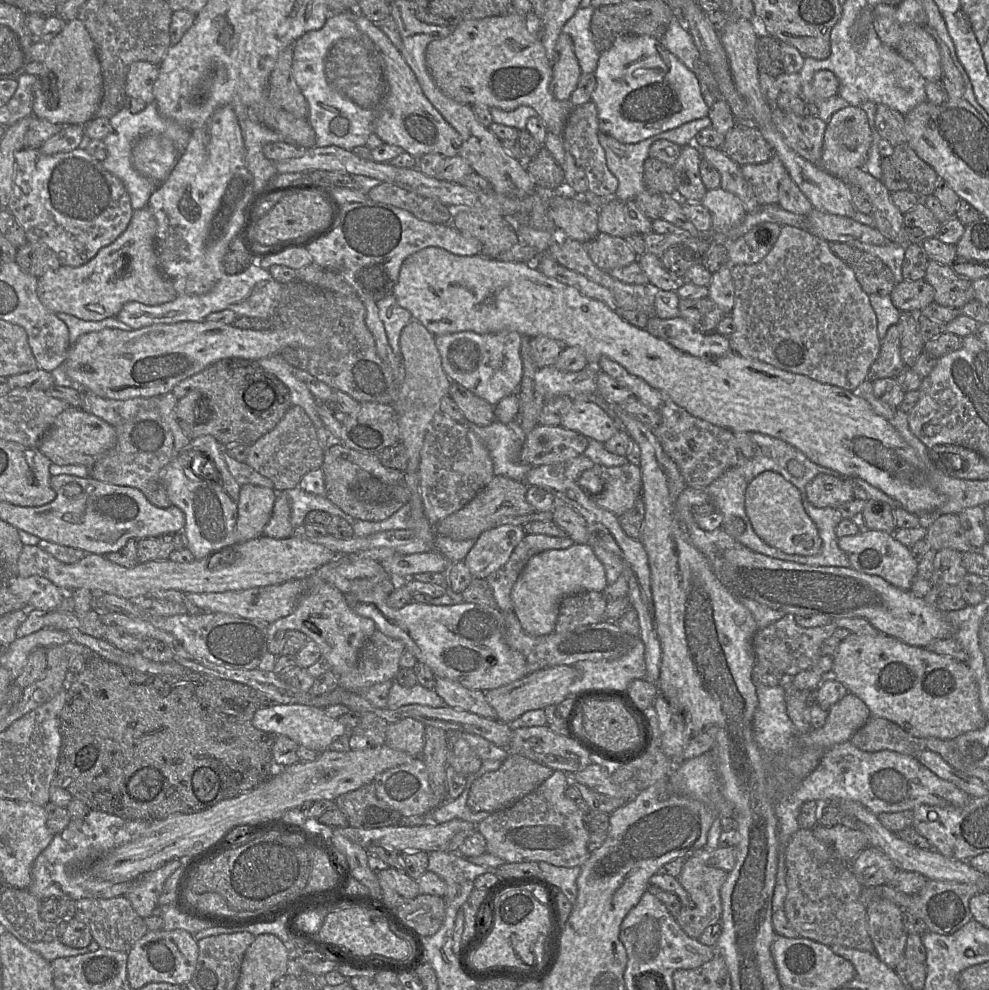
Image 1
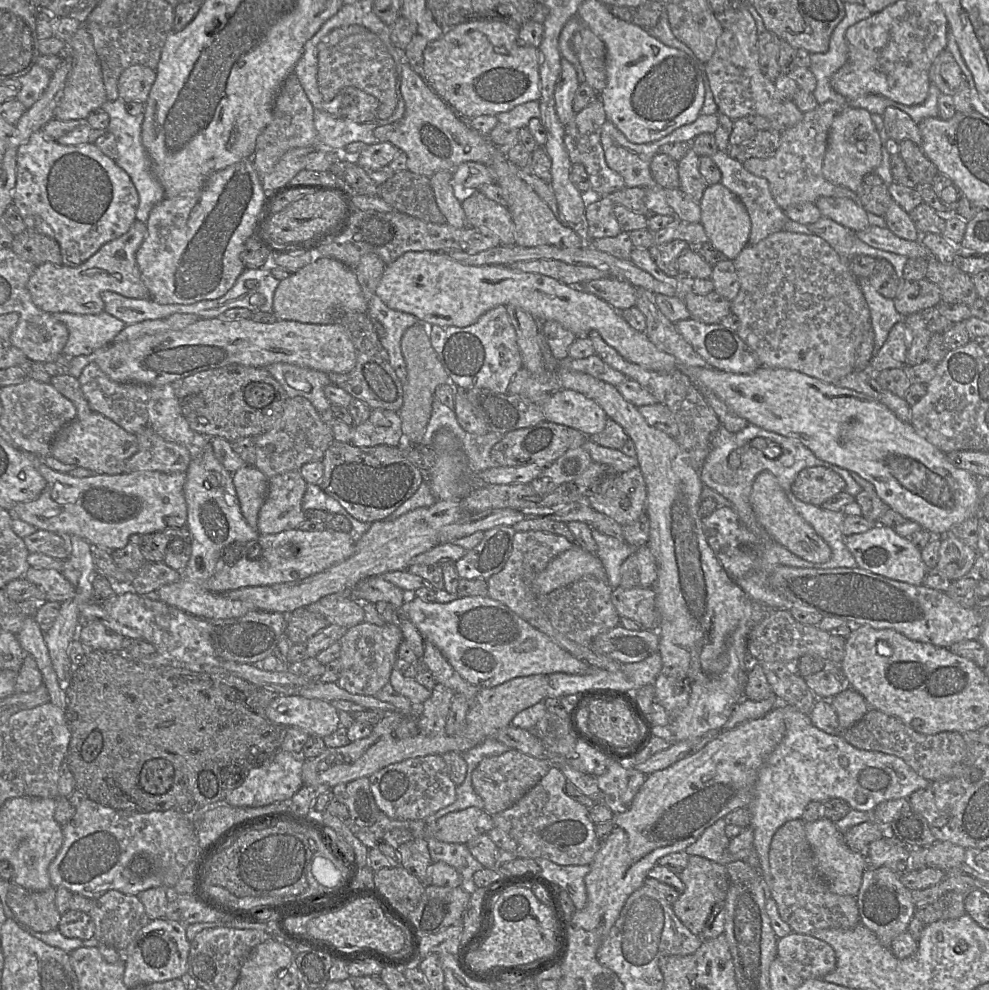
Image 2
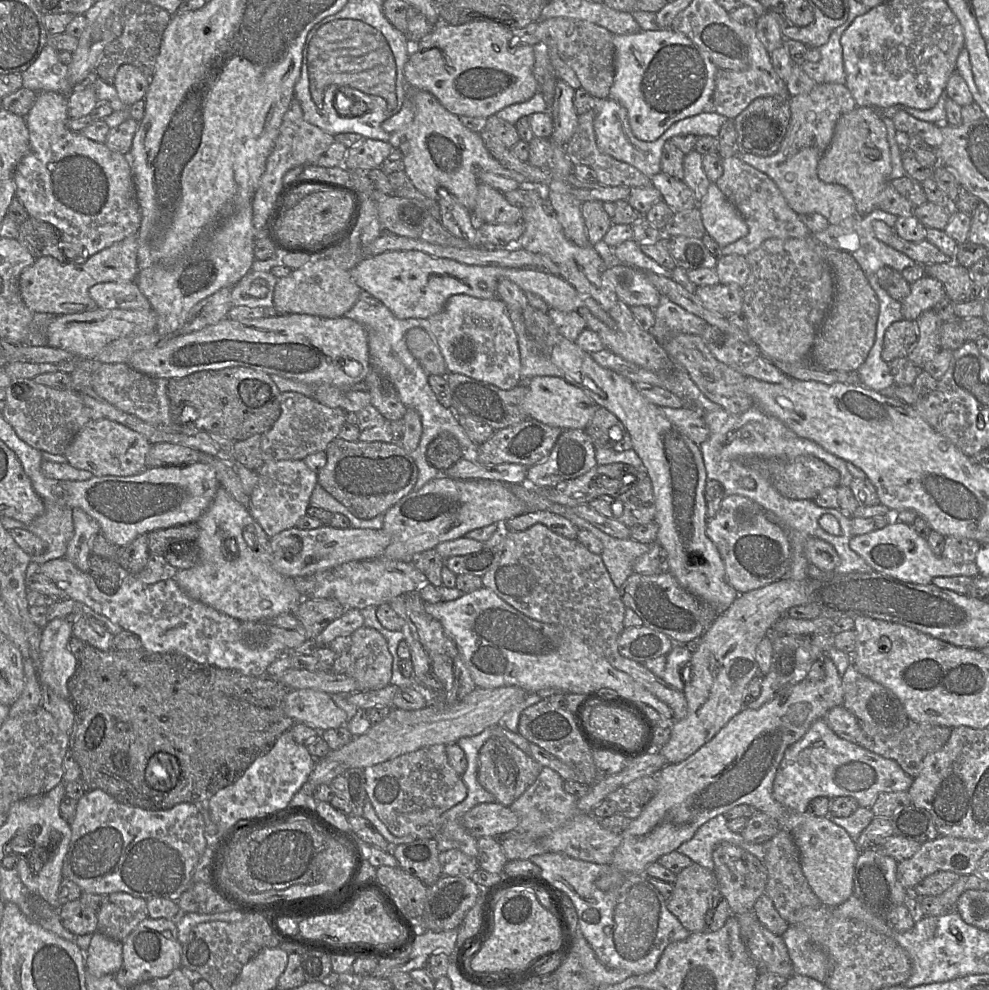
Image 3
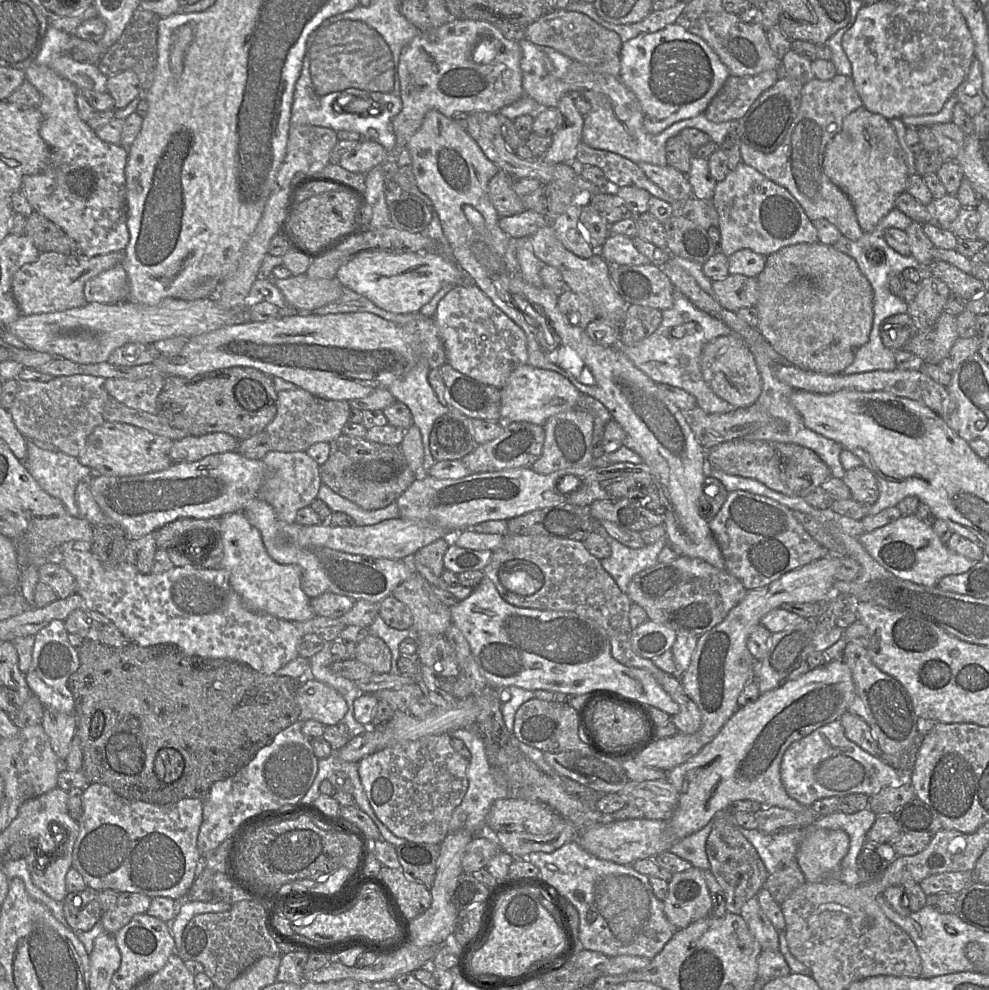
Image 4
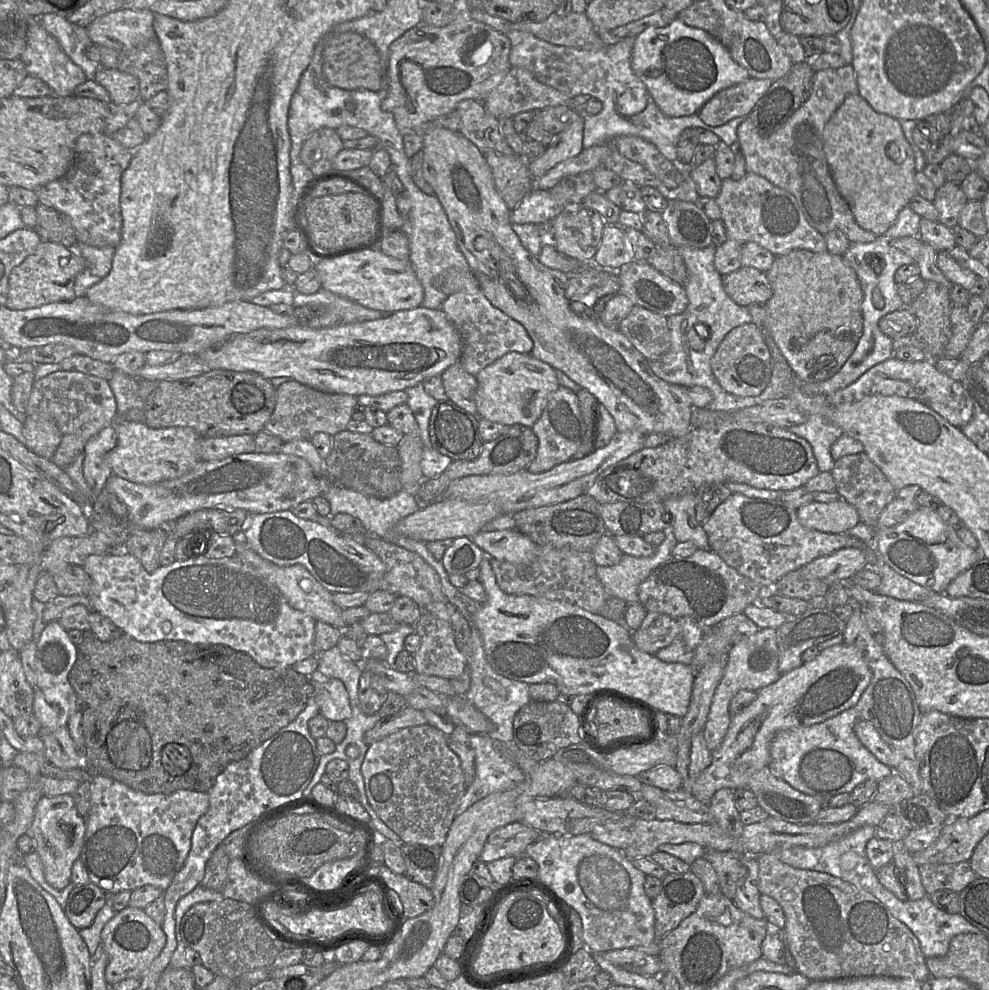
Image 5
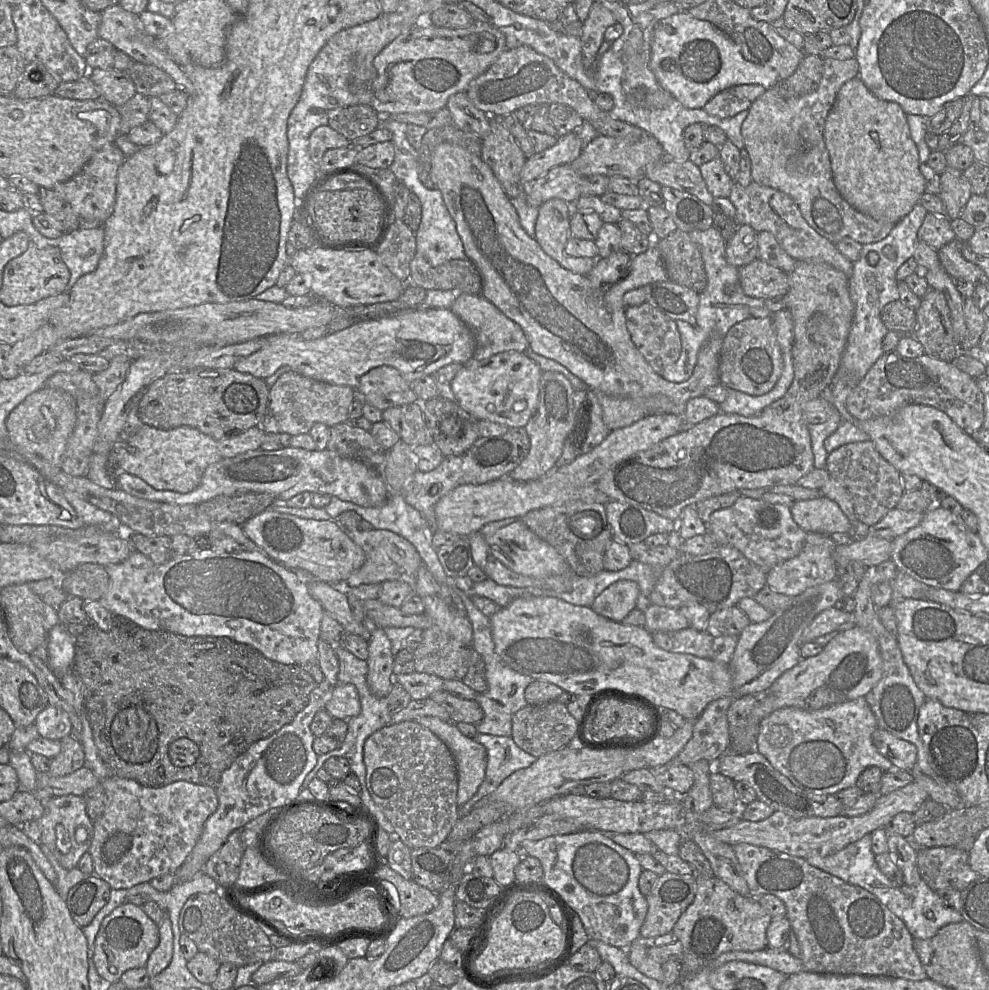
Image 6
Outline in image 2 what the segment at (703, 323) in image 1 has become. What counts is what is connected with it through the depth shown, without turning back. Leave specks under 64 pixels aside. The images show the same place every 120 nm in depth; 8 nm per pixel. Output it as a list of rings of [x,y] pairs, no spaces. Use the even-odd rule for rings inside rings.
[[[714,290],[706,295],[683,294],[682,299],[690,313],[690,318],[705,324],[720,323],[731,313],[731,301]]]

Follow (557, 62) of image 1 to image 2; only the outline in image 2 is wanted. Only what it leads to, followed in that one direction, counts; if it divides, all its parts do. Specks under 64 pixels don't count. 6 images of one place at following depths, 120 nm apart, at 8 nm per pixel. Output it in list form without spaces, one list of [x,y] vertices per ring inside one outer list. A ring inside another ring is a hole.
[[[561,58],[561,73],[554,89],[555,111],[563,126],[575,115],[573,99],[579,86],[576,70],[572,63]]]

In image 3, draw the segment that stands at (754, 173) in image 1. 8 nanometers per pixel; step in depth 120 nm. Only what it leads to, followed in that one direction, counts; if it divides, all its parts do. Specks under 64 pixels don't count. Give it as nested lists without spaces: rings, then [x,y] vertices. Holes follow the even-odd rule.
[[[821,83],[806,94],[789,98],[791,118],[779,150],[767,157],[741,154],[740,159],[765,173],[779,188],[787,204],[798,215],[819,213],[829,224],[838,225],[857,214],[850,191],[842,185],[823,182],[817,173],[818,163],[830,145],[837,121],[857,107],[845,84]]]

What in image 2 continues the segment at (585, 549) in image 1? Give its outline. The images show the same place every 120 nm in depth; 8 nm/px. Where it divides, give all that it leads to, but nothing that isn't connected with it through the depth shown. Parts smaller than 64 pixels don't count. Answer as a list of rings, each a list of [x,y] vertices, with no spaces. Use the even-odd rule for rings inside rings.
[[[578,545],[555,557],[533,580],[533,592],[548,594],[585,576],[608,582],[606,570],[595,553]]]

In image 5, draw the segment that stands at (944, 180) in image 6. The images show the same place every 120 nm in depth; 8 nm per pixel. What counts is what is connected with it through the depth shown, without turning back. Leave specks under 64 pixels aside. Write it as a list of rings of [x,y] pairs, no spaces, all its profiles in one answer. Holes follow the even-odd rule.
[[[946,181],[937,189],[933,200],[939,212],[938,221],[951,229],[958,226],[961,211],[967,202],[960,184]]]

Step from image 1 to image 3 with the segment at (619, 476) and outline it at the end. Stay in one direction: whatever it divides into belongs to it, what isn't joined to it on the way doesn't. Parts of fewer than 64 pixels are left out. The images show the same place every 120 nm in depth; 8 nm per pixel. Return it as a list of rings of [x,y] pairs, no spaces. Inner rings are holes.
[[[638,469],[636,481],[618,497],[601,495],[588,504],[602,515],[629,528],[650,523],[655,518],[652,484],[644,469]]]

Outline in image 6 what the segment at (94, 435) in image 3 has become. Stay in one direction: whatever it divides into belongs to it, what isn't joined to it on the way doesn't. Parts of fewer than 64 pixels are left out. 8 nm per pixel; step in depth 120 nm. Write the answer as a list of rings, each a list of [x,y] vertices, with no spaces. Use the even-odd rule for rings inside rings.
[[[143,425],[134,435],[122,439],[118,469],[141,478],[155,490],[188,493],[200,484],[207,467],[221,459],[217,441],[195,428],[164,430]]]

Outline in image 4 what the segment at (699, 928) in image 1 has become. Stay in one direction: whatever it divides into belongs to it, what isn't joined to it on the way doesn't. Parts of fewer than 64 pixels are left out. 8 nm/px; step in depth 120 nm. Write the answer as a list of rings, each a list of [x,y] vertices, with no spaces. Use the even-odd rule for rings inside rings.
[[[691,867],[674,873],[668,881],[668,895],[663,910],[677,930],[710,916],[712,899],[703,870]]]

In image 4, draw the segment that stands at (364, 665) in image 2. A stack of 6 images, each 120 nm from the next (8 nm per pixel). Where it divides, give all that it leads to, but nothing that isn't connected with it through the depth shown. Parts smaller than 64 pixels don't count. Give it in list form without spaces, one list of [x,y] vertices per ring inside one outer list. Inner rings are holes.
[[[372,634],[357,643],[355,659],[372,668],[377,674],[389,673],[391,669],[392,654],[389,647],[381,638]]]

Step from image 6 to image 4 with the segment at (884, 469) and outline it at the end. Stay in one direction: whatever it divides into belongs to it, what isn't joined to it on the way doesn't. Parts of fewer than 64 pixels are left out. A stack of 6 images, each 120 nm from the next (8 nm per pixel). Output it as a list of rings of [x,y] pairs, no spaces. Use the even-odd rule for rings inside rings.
[[[865,465],[847,470],[842,480],[850,489],[851,498],[856,502],[874,504],[878,500],[878,481]]]

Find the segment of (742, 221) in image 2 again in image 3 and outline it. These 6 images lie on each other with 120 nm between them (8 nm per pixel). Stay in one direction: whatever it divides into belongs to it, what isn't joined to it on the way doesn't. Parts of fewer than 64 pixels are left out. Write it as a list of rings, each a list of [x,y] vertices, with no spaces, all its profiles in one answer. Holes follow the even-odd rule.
[[[711,182],[707,194],[698,203],[702,221],[709,234],[721,248],[727,246],[748,233],[745,220],[725,195]]]

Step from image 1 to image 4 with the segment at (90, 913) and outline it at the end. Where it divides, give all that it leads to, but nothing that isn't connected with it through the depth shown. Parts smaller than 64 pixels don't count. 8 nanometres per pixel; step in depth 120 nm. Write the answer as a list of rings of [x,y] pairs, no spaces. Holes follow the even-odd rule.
[[[119,893],[115,907],[102,913],[100,921],[104,931],[114,935],[129,923],[134,915],[146,913],[151,900],[151,897],[139,893]]]

